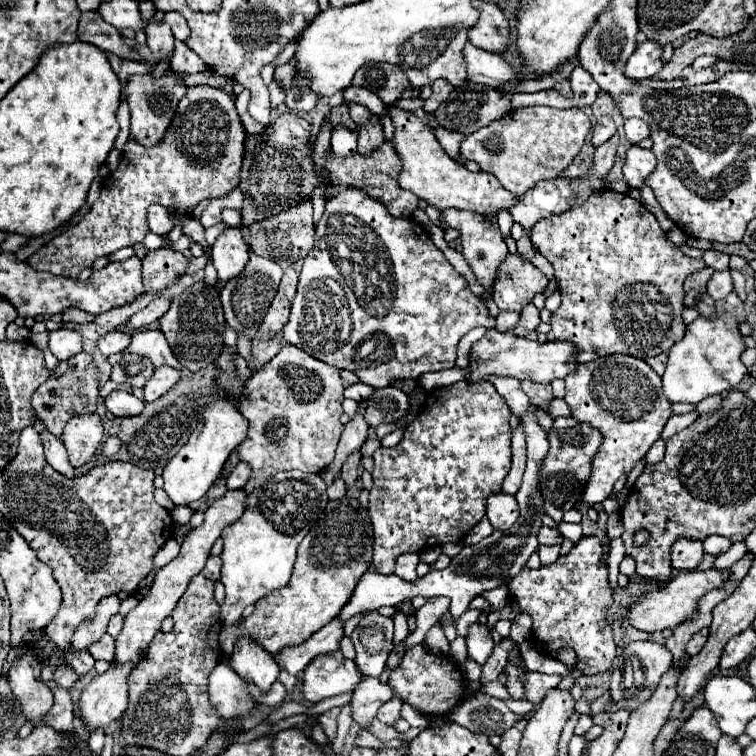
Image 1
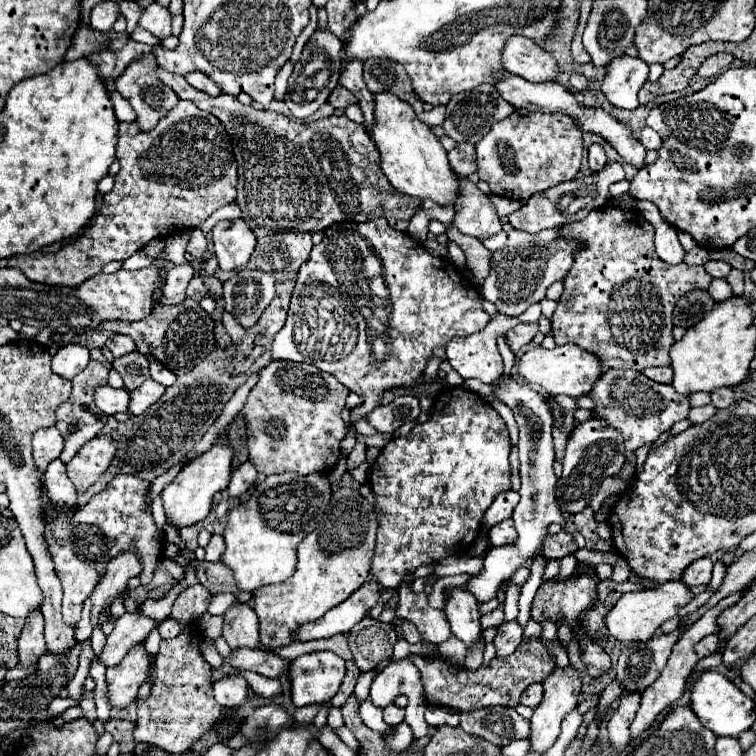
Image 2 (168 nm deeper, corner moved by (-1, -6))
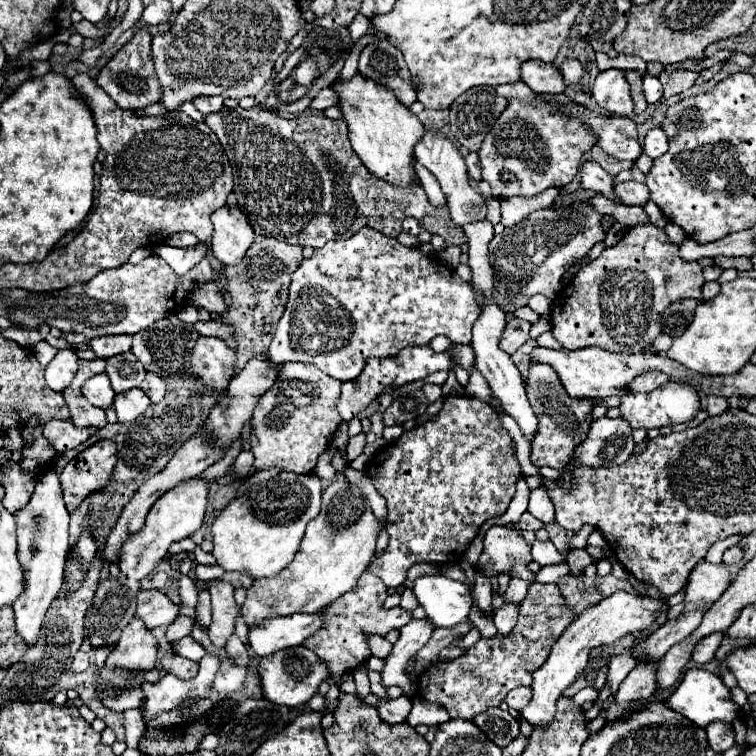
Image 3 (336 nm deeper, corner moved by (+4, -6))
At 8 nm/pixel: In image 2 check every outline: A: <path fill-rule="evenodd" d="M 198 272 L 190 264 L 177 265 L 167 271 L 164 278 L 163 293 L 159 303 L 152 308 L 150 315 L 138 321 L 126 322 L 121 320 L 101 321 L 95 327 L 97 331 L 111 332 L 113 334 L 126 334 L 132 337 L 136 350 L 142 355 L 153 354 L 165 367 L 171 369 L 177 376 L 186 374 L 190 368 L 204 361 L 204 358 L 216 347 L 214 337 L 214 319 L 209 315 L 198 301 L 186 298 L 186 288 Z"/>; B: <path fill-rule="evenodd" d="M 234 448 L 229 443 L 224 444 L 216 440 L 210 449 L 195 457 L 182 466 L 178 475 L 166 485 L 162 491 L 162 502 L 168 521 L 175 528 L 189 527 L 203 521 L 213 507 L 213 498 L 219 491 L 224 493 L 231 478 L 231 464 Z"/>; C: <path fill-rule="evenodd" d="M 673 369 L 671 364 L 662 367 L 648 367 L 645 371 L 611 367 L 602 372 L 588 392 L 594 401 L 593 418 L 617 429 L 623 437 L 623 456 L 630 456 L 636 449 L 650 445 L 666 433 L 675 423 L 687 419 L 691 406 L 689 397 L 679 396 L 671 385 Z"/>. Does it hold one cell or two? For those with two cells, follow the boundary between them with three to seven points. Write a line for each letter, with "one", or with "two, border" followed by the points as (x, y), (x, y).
A: two, border (187, 298), (175, 304), (159, 303)
B: one
C: two, border (643, 371), (652, 380), (670, 384)

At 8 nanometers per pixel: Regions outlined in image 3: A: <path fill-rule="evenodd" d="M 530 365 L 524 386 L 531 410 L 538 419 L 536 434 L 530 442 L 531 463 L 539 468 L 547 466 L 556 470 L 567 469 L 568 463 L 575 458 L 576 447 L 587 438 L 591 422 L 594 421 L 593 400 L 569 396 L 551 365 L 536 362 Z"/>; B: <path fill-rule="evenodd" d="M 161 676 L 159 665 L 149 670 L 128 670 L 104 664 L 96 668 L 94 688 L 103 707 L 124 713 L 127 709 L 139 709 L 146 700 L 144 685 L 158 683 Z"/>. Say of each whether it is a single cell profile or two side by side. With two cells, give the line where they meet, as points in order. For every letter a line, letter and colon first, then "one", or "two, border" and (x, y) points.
A: one
B: one

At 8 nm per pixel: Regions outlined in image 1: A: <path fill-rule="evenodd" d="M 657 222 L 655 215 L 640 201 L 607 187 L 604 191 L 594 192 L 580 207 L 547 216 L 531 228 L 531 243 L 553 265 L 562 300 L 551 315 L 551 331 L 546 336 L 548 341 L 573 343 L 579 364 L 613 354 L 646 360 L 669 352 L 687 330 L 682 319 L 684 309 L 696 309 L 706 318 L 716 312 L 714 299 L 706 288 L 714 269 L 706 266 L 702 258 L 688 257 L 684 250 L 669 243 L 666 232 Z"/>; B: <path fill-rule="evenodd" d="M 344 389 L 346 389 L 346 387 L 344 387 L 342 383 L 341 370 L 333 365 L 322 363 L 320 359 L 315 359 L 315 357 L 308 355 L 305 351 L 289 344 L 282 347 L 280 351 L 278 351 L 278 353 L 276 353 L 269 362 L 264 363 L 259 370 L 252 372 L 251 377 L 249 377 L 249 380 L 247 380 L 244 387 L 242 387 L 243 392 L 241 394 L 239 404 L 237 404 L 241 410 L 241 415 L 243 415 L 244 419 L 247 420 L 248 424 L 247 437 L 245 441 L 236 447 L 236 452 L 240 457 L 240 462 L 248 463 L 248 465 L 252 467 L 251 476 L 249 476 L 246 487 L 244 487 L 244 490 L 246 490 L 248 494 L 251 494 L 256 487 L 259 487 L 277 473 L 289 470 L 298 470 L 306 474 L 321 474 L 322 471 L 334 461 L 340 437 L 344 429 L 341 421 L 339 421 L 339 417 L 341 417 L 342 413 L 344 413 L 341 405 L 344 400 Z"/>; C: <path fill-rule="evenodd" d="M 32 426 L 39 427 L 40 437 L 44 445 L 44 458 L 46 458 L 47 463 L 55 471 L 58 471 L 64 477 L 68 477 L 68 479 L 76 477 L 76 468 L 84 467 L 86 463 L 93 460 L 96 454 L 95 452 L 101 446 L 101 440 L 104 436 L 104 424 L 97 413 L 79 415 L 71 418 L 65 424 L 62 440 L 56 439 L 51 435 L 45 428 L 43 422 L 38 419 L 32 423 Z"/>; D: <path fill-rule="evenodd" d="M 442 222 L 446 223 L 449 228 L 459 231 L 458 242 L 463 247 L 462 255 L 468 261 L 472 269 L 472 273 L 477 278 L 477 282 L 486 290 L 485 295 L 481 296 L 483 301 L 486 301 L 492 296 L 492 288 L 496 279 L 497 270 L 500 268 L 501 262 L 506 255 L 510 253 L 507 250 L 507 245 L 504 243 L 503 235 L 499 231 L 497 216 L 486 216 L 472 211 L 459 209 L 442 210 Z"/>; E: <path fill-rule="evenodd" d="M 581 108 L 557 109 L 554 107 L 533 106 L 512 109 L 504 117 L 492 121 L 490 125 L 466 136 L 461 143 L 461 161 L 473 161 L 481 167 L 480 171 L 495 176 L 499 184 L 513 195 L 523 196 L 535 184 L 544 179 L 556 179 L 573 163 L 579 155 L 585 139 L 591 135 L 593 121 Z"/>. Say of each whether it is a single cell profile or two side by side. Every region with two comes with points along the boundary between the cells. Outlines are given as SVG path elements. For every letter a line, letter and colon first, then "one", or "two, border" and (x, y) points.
A: two, border (705, 266), (693, 272), (684, 281), (684, 298), (682, 303), (686, 307)
B: one
C: two, border (62, 440), (68, 462), (75, 468)
D: one
E: one

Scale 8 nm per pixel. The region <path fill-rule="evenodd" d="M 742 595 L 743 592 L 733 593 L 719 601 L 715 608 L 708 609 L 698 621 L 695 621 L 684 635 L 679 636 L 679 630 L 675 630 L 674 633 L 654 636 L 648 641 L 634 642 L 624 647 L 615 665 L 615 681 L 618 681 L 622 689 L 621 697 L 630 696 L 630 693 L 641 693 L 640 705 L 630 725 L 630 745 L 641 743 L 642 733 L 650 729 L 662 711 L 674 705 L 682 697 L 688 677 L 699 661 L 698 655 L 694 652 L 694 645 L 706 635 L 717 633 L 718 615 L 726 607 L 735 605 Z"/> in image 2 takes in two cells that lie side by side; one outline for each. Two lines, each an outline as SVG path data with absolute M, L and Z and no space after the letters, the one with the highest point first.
M743 592L733 593L733 595L729 595L725 599L722 599L722 601L718 602L718 605L715 605L715 608L708 609L698 621L695 621L695 623L687 629L684 635L679 636L678 642L674 644L668 663L666 663L666 667L662 669L662 673L660 673L656 682L641 693L640 705L636 710L634 719L631 721L630 725L630 745L634 746L641 743L640 736L642 733L650 729L650 726L656 721L656 718L662 711L668 709L671 705L674 705L674 703L682 697L685 691L684 689L686 689L686 683L689 679L688 677L691 675L691 671L696 665L696 662L699 661L698 655L694 652L694 645L696 645L700 639L706 637L706 635L717 633L718 615L726 609L726 607L735 605L742 595Z
M675 630L674 633L654 636L648 641L624 647L615 665L615 681L622 689L621 697L642 693L656 682L678 638L679 630Z

